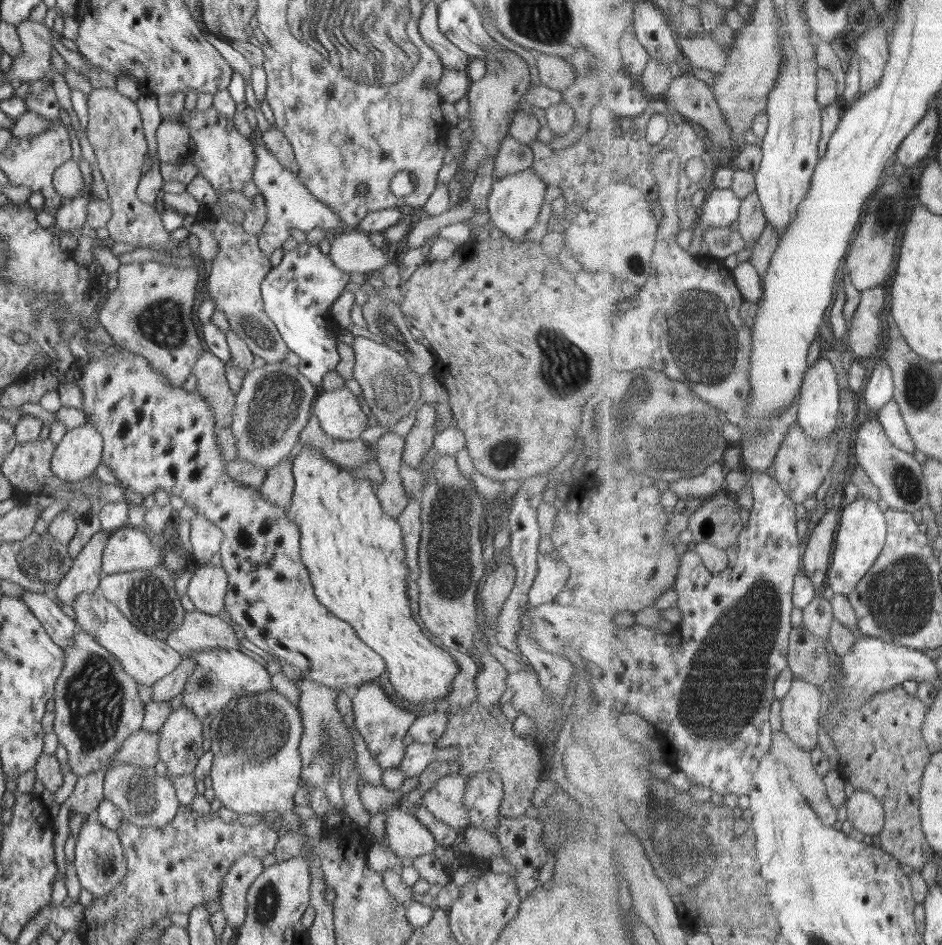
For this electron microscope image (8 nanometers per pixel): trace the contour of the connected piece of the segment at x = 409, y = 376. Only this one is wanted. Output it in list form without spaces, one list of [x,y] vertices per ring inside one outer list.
[[[363,336],[354,338],[352,350],[355,358],[353,378],[362,388],[364,403],[372,406],[374,417],[380,418],[382,422],[398,422],[398,418],[408,416],[421,396],[421,388],[420,377],[412,372],[406,358],[388,345]]]

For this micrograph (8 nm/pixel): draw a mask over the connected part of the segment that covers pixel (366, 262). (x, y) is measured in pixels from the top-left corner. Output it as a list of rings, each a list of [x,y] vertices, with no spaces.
[[[349,229],[331,242],[329,258],[346,274],[361,272],[369,274],[384,266],[389,260],[383,249],[376,248],[370,241],[367,232]]]

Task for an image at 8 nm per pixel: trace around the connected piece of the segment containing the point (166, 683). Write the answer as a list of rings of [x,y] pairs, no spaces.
[[[181,655],[180,664],[170,674],[160,678],[158,682],[152,684],[152,701],[156,702],[168,702],[174,698],[177,694],[182,693],[186,682],[188,682],[188,676],[194,672],[196,663],[192,657],[188,655]]]

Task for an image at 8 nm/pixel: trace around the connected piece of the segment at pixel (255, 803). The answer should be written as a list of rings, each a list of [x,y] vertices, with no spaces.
[[[269,691],[244,694],[241,698],[232,699],[211,723],[211,750],[214,756],[210,776],[214,794],[222,802],[224,808],[229,808],[238,814],[262,813],[267,815],[278,811],[283,819],[281,831],[302,835],[304,845],[308,841],[308,849],[310,849],[312,840],[310,836],[303,834],[301,824],[296,822],[294,815],[294,797],[303,781],[301,778],[302,758],[300,758],[302,734],[303,725],[298,707],[290,703],[284,695]]]

